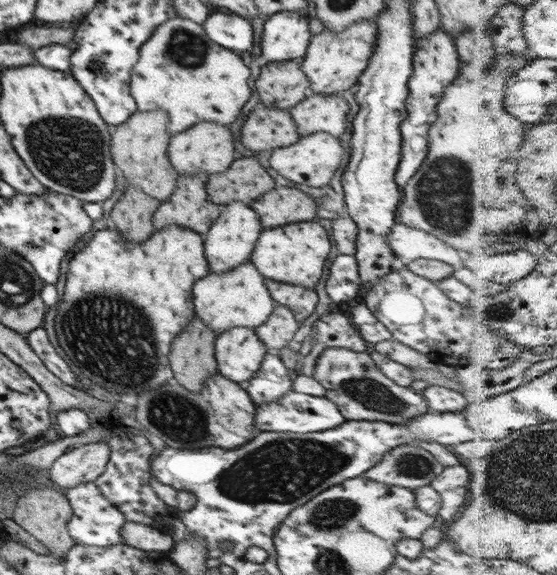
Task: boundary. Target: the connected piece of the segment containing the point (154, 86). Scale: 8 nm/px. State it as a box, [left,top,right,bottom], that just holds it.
[130,17,251,135]

